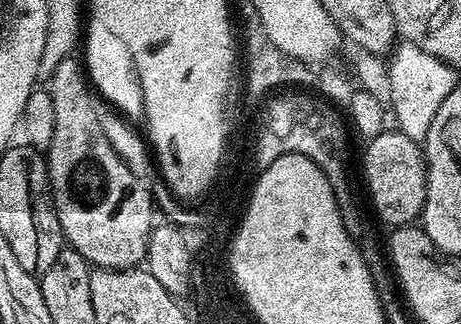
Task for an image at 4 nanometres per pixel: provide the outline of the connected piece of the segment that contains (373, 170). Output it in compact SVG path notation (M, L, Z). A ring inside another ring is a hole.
M385 131L379 133L377 137L371 138L367 142L368 150L364 153L364 177L368 180L368 193L372 196L372 205L376 208L376 213L382 220L388 224L388 227L399 227L401 225L411 225L417 220L424 212L424 200L426 199L426 175L428 174L428 167L424 164L424 150L414 140L408 138L404 133L399 131Z

